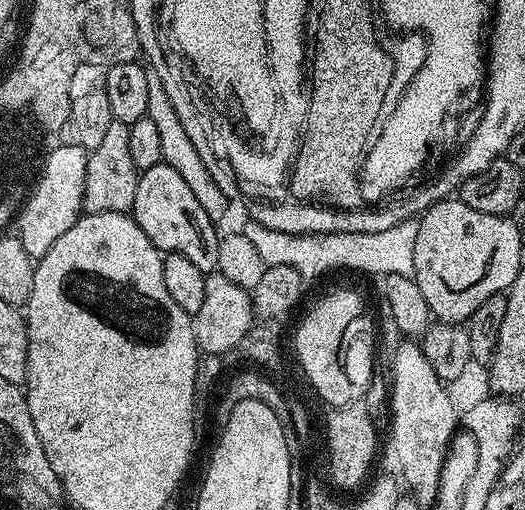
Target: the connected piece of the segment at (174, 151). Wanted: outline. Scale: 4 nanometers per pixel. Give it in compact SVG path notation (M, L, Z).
M149 74L146 78L148 96L150 97L150 106L148 107L148 117L154 122L154 127L158 129L158 135L162 142L162 161L170 166L170 170L175 170L179 176L186 181L186 186L198 202L198 206L202 206L202 210L206 210L206 214L210 214L213 222L220 222L220 219L227 214L230 208L230 202L222 190L218 186L218 182L212 180L210 170L206 170L206 162L202 162L194 145L191 144L190 138L193 133L190 128L182 126L182 121L178 118L178 113L170 106L170 96L162 82L155 74Z

